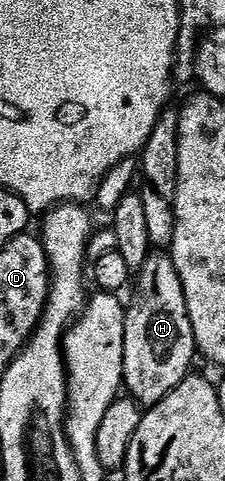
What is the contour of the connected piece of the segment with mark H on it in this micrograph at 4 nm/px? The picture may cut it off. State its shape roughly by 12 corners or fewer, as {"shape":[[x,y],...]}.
{"shape":[[150,252],[125,310],[123,389],[158,405],[198,356],[179,271]]}

